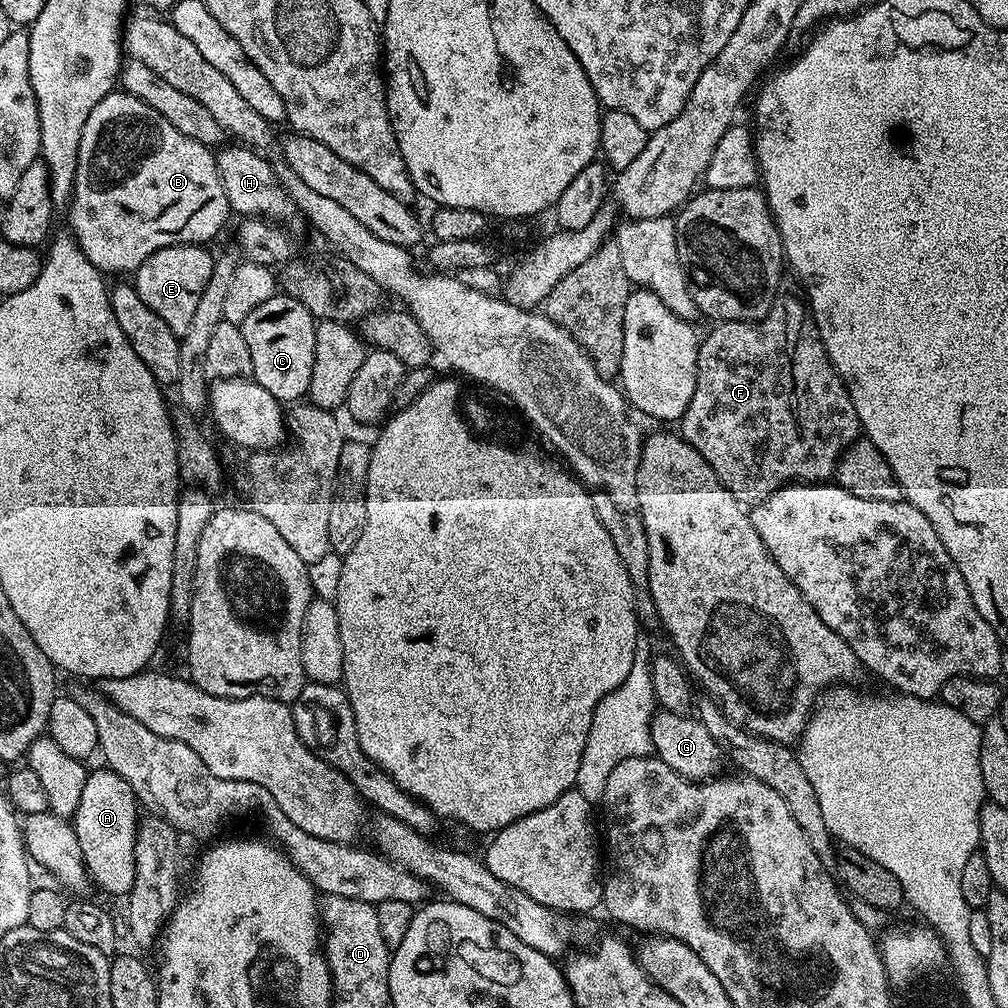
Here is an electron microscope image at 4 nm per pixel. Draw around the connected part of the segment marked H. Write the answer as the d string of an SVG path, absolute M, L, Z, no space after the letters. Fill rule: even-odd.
M236 142L230 144L221 147L215 153L218 174L226 190L229 209L233 213L241 212L239 215L244 218L267 217L273 222L288 222L284 220L297 219L296 203L286 194L286 190L276 183L273 165L271 163L268 165L264 161L267 159L251 147L241 146Z

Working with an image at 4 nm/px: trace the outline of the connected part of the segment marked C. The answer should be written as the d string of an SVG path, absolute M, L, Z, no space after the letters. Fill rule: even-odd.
M277 294L250 310L240 325L246 347L250 349L251 379L262 386L262 390L270 390L276 400L300 402L309 395L316 358L317 323L302 302L287 294Z

